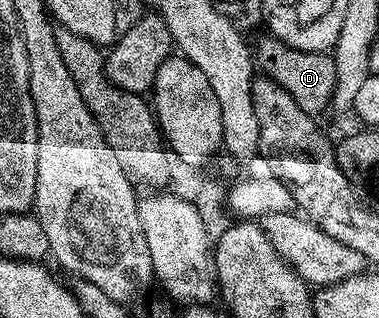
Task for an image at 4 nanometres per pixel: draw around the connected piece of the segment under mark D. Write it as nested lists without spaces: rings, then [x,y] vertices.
[[[265,36],[256,46],[256,66],[265,77],[271,78],[296,104],[311,116],[318,116],[325,106],[329,107],[334,100],[336,88],[336,64],[329,53],[321,50],[297,50],[286,46],[273,36]]]

